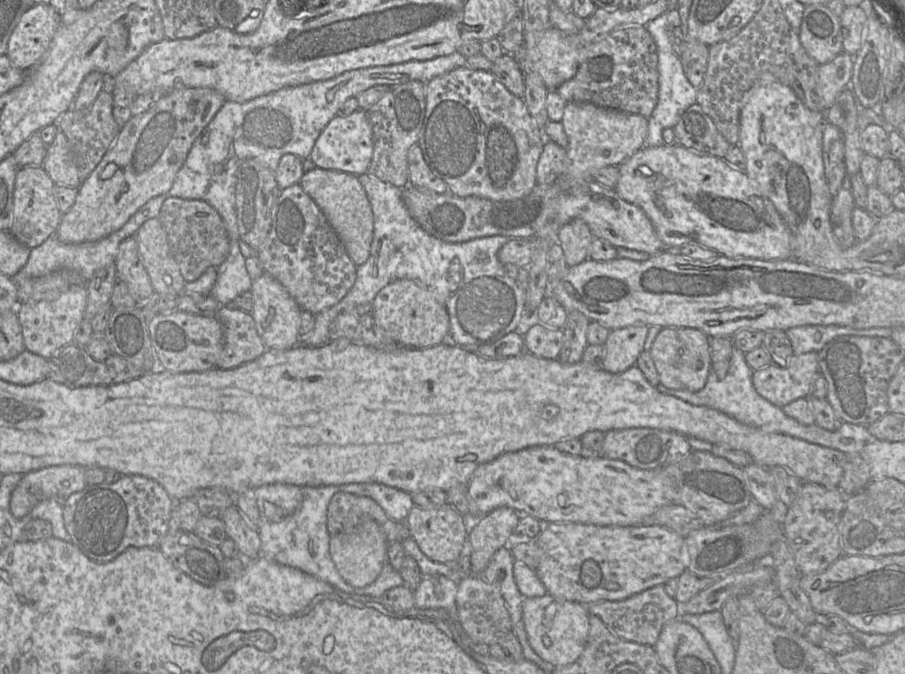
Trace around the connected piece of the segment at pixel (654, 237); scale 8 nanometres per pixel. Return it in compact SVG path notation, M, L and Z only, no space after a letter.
M561 175L555 182L547 185L536 184L525 197L513 201L491 201L476 196L460 198L449 193L437 194L412 185L403 188L403 200L420 227L429 235L449 243L462 243L480 237L502 235L511 238L534 237L547 225L561 228L573 219L582 219L595 238L608 241L614 247L623 247L654 255L665 249L654 226L646 213L637 205L622 199L615 189L609 189L594 180L576 179L569 175Z

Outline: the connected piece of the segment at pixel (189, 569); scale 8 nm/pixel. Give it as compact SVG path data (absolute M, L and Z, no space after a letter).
M167 532L158 548L176 568L204 586L214 586L227 577L221 549L203 541L194 532Z

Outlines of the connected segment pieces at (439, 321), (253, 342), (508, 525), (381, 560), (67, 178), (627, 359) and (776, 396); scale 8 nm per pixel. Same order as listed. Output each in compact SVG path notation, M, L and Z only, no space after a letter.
M397 279L381 289L371 303L373 317L392 339L405 348L428 348L449 341L449 316L441 300L416 281Z
M219 306L216 318L224 334L224 349L216 368L234 369L257 359L266 351L251 314Z
M507 506L498 507L478 519L468 533L471 546L471 574L479 575L493 554L508 544L508 539L519 523L522 514Z
M367 520L349 532L331 536L329 553L344 581L354 588L364 588L378 578L388 561L387 544L381 527L376 522Z
M60 130L53 142L46 147L42 167L55 185L78 189L82 184L69 142Z
M633 325L611 330L605 342L603 369L620 374L634 366L644 351L649 326Z
M811 351L800 355L793 355L785 367L771 363L764 368L754 371L752 381L759 395L772 404L783 408L799 398L806 397L809 400L811 385L818 372L818 352Z

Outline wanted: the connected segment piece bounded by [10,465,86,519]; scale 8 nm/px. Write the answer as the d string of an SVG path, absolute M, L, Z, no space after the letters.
M59 465L25 474L11 495L12 515L21 519L43 500L62 500L82 491L86 487L85 472L82 466Z

